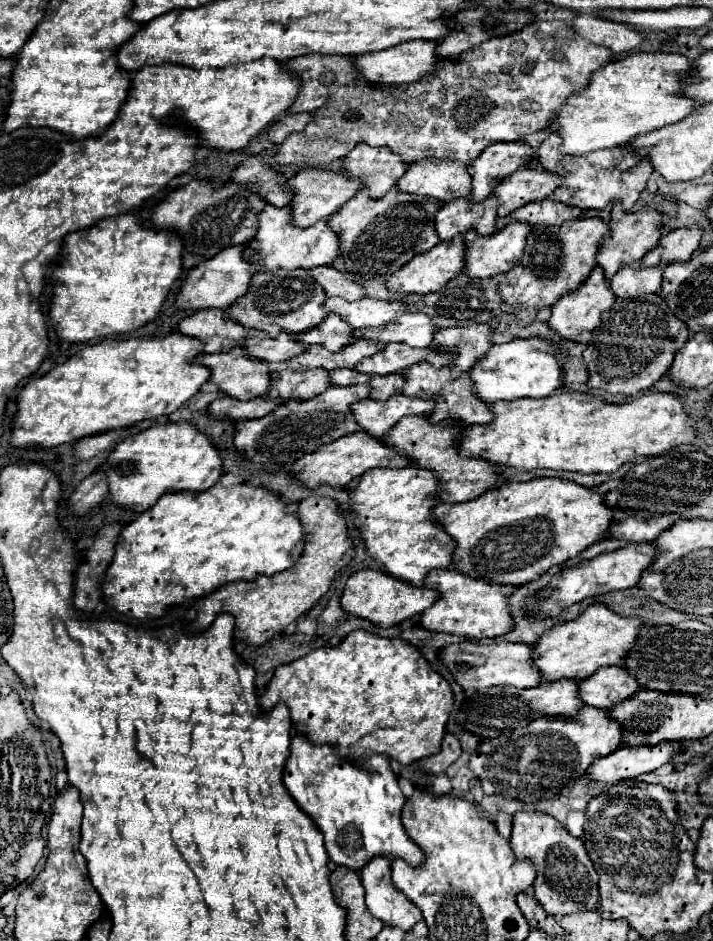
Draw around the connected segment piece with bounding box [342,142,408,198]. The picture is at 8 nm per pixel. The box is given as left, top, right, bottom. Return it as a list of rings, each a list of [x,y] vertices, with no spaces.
[[[362,142],[344,158],[342,168],[358,176],[370,188],[372,198],[382,198],[406,174],[408,164],[390,148],[372,148]]]

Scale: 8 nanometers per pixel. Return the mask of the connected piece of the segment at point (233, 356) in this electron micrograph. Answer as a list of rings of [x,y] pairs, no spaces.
[[[236,346],[230,352],[202,354],[196,358],[196,362],[208,366],[212,370],[210,380],[232,398],[250,400],[268,394],[272,382],[268,364],[248,356],[242,346]]]

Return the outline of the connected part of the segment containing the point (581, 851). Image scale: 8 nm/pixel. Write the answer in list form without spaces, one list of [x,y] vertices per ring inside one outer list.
[[[524,810],[516,812],[514,824],[512,824],[510,846],[516,854],[516,858],[530,858],[534,862],[534,866],[536,866],[536,880],[532,884],[534,896],[548,914],[564,916],[564,914],[574,914],[580,910],[598,908],[598,874],[594,870],[594,864],[588,858],[582,840],[570,836],[570,832],[554,816],[548,816],[544,812],[524,812]]]

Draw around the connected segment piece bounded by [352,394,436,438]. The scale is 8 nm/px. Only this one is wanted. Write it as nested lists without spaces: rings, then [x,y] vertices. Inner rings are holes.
[[[396,394],[388,400],[360,400],[356,404],[352,404],[352,412],[358,420],[358,424],[362,426],[362,430],[366,430],[372,436],[382,438],[388,430],[394,428],[394,424],[410,414],[430,414],[432,408],[436,404],[432,404],[432,400],[422,400],[422,398],[408,398],[404,394]]]

